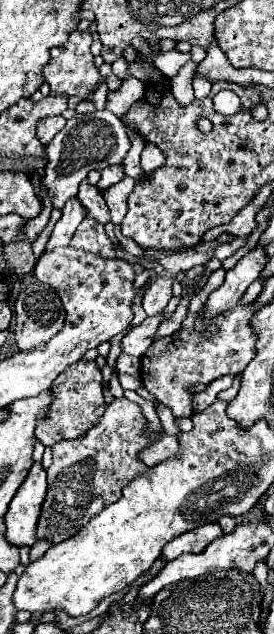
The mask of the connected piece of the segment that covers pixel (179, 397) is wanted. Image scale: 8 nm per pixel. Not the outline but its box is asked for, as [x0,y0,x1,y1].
[141,302,255,418]

